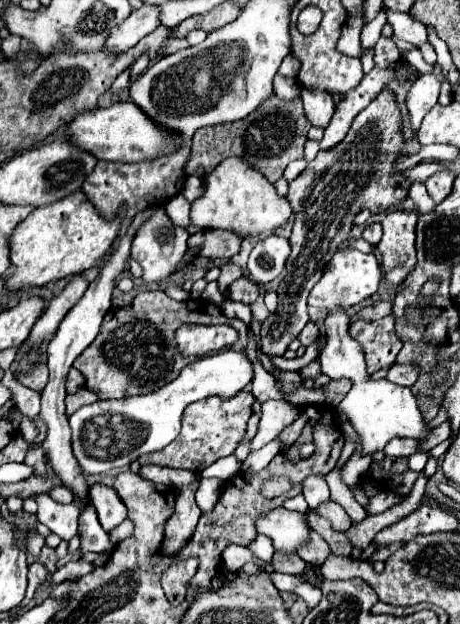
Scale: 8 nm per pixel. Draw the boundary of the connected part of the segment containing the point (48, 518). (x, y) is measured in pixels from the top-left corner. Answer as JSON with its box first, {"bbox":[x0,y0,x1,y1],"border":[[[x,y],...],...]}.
{"bbox":[32,493,78,541],"border":[[[48,493],[32,495],[38,503],[38,521],[44,523],[52,533],[56,533],[60,539],[70,541],[78,531],[78,507],[74,503],[70,505],[58,505]]]}

